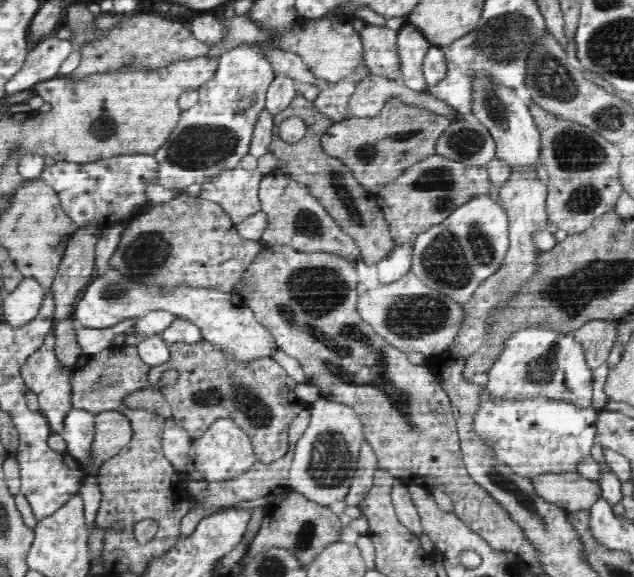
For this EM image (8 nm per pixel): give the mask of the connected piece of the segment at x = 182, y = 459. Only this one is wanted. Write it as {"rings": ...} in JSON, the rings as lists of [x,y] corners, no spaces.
{"rings":[[[171,417],[165,419],[161,437],[161,447],[164,456],[175,467],[177,474],[185,477],[193,438],[190,438],[189,432]]]}

